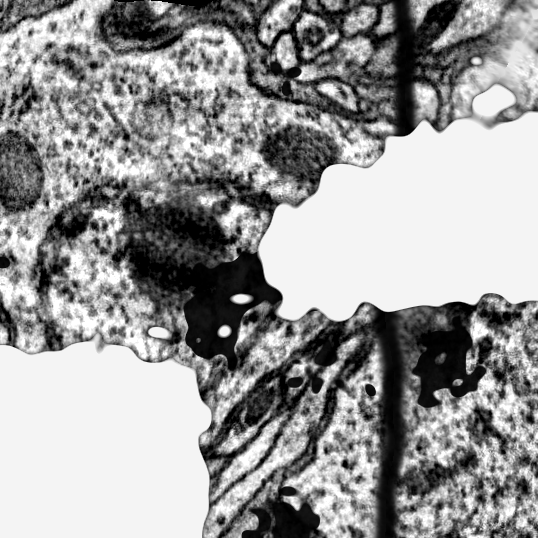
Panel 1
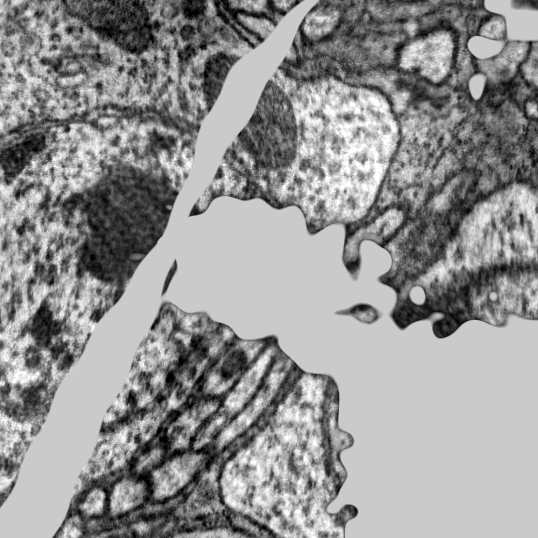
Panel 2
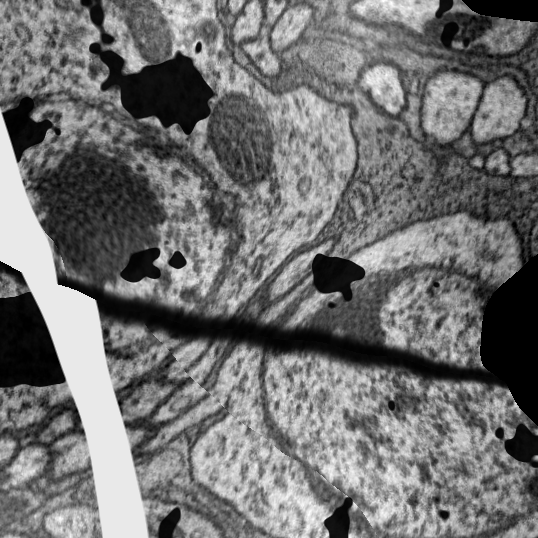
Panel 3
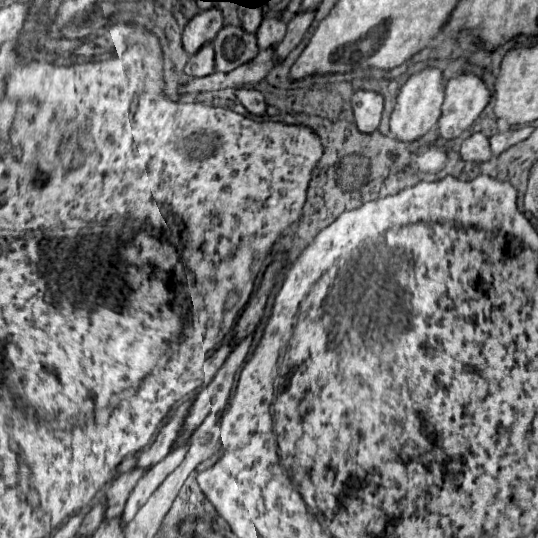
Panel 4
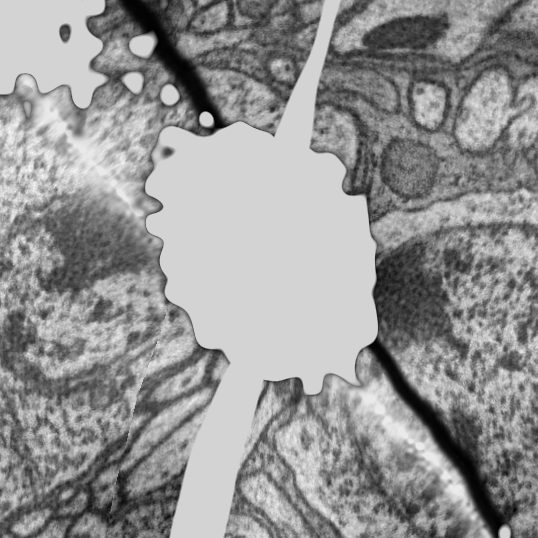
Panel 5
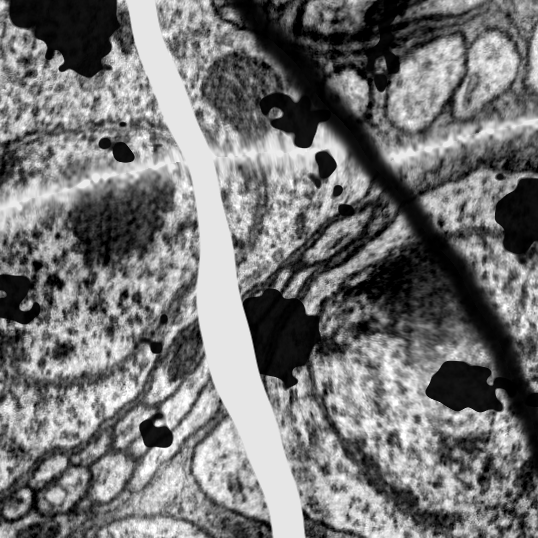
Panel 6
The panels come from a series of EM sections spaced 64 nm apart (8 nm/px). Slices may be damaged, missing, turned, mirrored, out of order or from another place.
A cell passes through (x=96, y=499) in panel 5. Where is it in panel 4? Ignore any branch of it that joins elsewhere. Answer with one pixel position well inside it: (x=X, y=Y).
(x=119, y=494)

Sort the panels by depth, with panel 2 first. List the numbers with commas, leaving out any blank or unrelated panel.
2, 3, 6, 1, 4, 5

